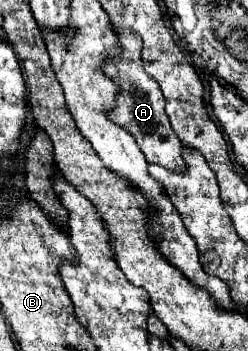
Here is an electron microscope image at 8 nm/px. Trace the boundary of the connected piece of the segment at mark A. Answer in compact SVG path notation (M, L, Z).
M112 27L112 31L116 33L116 37L120 37L122 49L120 49L120 57L116 57L116 61L108 61L108 65L102 69L102 73L108 79L112 79L118 87L114 107L108 111L108 115L112 117L112 121L116 125L120 125L128 133L132 133L132 137L136 139L144 157L150 163L162 165L164 169L172 169L172 171L182 169L184 167L182 145L180 145L180 139L176 137L176 133L172 131L170 121L164 113L164 97L160 93L160 87L156 85L156 81L152 81L152 77L148 77L148 73L144 73L144 67L142 67L140 35L132 33L130 29L114 29Z

